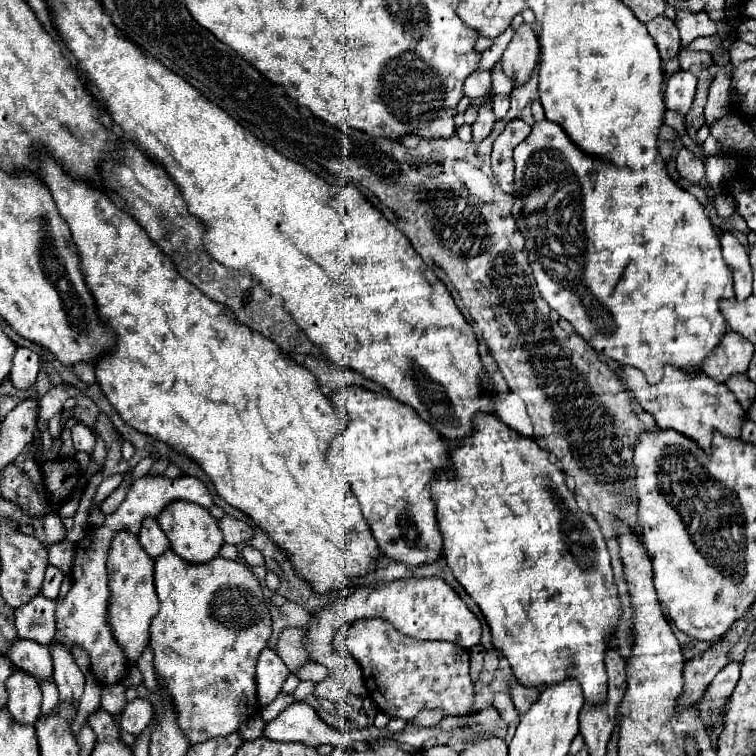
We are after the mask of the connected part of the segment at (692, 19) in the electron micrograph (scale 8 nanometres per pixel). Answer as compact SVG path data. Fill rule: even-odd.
M677 10L675 24L681 34L681 44L689 44L691 40L695 40L699 36L713 36L717 32L715 22L705 12Z

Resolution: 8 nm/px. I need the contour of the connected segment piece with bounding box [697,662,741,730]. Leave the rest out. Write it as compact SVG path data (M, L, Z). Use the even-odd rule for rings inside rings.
M729 662L725 668L721 668L719 674L709 684L705 698L701 698L697 702L697 710L699 710L707 730L713 726L717 712L721 712L721 708L729 700L735 684L739 680L739 670L741 670L741 662Z

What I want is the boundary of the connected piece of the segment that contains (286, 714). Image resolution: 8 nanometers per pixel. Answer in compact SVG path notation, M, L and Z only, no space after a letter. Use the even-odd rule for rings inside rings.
M305 702L287 706L275 720L267 722L263 736L277 742L307 742L311 746L333 744L335 748L353 746L355 750L367 750L365 742L355 742L347 732L327 726Z

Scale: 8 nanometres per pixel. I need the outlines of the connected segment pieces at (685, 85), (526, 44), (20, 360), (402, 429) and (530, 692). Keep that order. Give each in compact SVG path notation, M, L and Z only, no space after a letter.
M677 72L669 78L667 88L665 88L665 106L667 110L687 114L693 106L697 92L697 78L691 72Z
M521 24L515 30L515 36L509 42L507 50L503 52L503 58L501 58L503 72L513 80L515 86L521 86L531 78L537 66L537 58L539 58L537 36L531 26Z
M21 346L17 348L13 358L13 368L9 374L11 382L15 384L15 388L29 388L35 382L39 368L41 368L39 356L33 350Z
M363 386L337 388L329 394L329 400L345 408L349 424L331 442L327 462L343 468L381 552L411 568L437 560L443 544L429 496L429 482L435 472L449 466L443 436L411 406Z
M511 676L511 688L509 688L509 696L513 700L513 706L517 710L517 714L521 716L523 712L527 712L527 708L535 702L535 696L539 696L539 690L537 688L529 688L529 686L523 686L519 684L519 680L515 676Z

